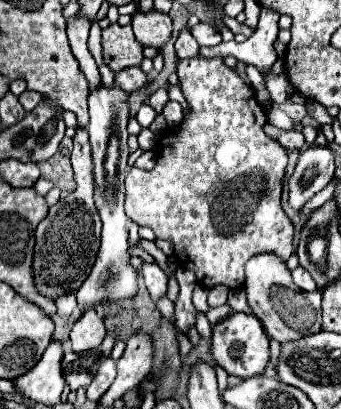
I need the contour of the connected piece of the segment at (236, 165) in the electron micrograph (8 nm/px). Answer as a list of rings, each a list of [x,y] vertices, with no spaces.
[[[192,57],[192,59],[180,59],[178,61],[178,77],[182,77],[182,93],[186,97],[186,101],[190,103],[192,111],[184,117],[184,121],[178,127],[178,141],[170,147],[162,145],[160,151],[156,153],[156,167],[150,171],[144,169],[130,169],[128,177],[126,177],[126,201],[124,201],[124,209],[128,219],[132,219],[138,225],[150,227],[156,233],[156,239],[166,239],[174,245],[174,259],[180,267],[190,269],[196,273],[198,283],[202,283],[206,289],[212,289],[216,285],[226,285],[228,289],[240,289],[244,285],[244,265],[250,257],[260,255],[260,253],[274,253],[280,255],[282,261],[288,261],[288,257],[294,251],[294,225],[288,219],[288,215],[282,209],[280,197],[282,197],[282,177],[288,165],[288,155],[286,149],[272,137],[268,137],[264,133],[264,125],[266,125],[266,111],[258,105],[258,101],[254,99],[254,91],[248,83],[244,83],[240,79],[240,75],[224,65],[222,57]]]

